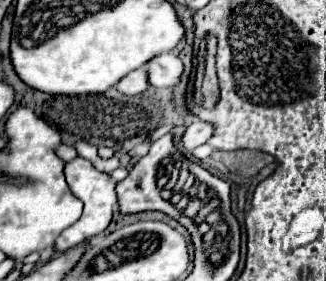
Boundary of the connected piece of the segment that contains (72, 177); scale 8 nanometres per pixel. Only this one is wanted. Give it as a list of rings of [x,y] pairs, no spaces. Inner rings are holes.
[[[76,157],[74,161],[68,161],[66,163],[66,169],[64,169],[64,175],[66,175],[66,181],[70,185],[70,189],[74,191],[74,195],[78,199],[82,199],[84,203],[84,213],[82,217],[70,225],[68,229],[64,229],[60,233],[60,237],[56,239],[54,247],[56,251],[66,251],[74,245],[80,245],[80,243],[86,243],[90,237],[94,235],[100,235],[112,221],[112,213],[114,213],[114,207],[116,207],[116,183],[110,179],[110,175],[106,173],[100,173],[94,169],[94,165],[88,161],[88,159],[82,159],[82,157]]]

